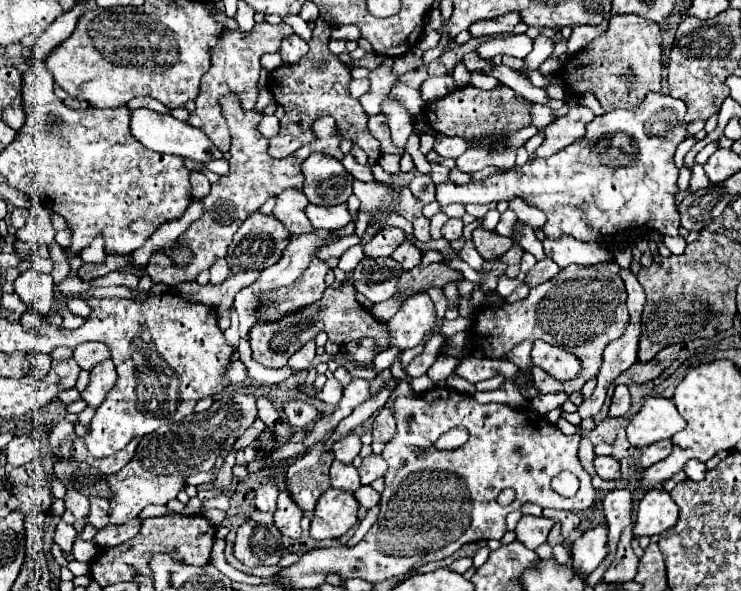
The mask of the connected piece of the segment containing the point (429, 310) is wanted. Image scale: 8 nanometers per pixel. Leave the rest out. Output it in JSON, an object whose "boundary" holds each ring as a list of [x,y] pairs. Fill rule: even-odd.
{"boundary":[[[416,294],[402,302],[400,310],[386,322],[390,332],[390,346],[400,350],[420,344],[424,334],[434,326],[436,310],[428,294]]]}

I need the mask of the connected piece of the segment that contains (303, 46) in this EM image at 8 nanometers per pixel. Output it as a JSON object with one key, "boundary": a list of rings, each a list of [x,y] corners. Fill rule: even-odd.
{"boundary":[[[292,34],[288,38],[282,40],[282,48],[280,48],[280,56],[284,64],[294,64],[296,60],[304,58],[308,54],[308,42],[304,42],[300,36]]]}

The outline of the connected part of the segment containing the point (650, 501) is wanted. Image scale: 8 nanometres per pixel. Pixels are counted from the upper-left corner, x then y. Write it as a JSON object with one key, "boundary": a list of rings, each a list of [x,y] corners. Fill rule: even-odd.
{"boundary":[[[652,488],[644,494],[636,512],[634,536],[658,536],[678,520],[678,506],[666,490]]]}

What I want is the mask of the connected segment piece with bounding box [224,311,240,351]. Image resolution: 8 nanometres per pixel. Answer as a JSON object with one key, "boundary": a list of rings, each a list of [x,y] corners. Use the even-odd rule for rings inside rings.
{"boundary":[[[231,311],[230,321],[231,321],[230,327],[226,331],[224,331],[224,336],[228,344],[236,351],[238,349],[240,335],[238,330],[239,327],[238,316],[235,311]]]}

